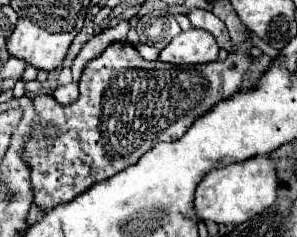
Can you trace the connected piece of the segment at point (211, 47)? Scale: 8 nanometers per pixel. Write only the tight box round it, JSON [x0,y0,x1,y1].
[160,29,218,65]

